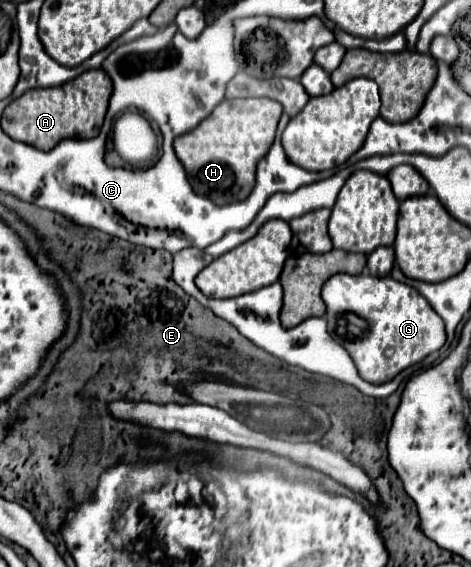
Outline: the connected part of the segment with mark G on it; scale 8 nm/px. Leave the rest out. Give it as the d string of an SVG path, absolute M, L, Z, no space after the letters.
M337 273L325 281L321 297L327 305L325 319L329 323L329 335L349 351L361 379L369 383L391 381L403 369L423 361L445 343L443 321L435 315L427 299L413 287L391 277Z

